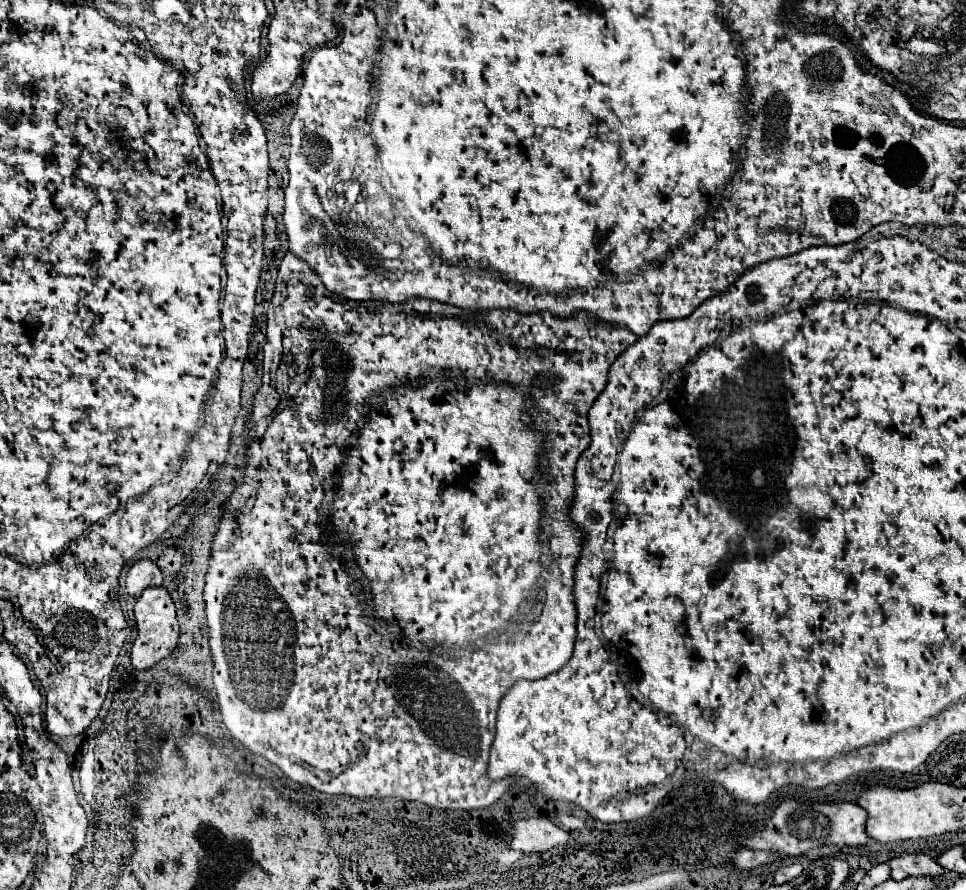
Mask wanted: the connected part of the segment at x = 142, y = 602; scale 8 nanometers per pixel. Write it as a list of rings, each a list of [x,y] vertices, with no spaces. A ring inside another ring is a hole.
[[[164,587],[144,589],[142,597],[134,605],[134,615],[136,615],[138,637],[132,645],[132,667],[136,671],[144,671],[144,669],[154,667],[158,661],[166,659],[176,649],[180,625],[178,625],[178,619],[176,619],[176,607],[172,603],[172,597]]]

